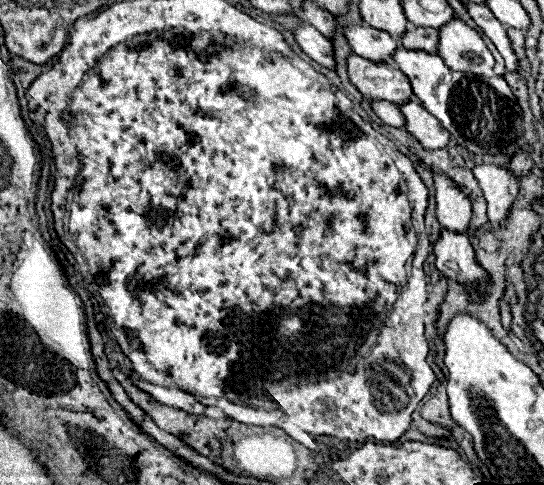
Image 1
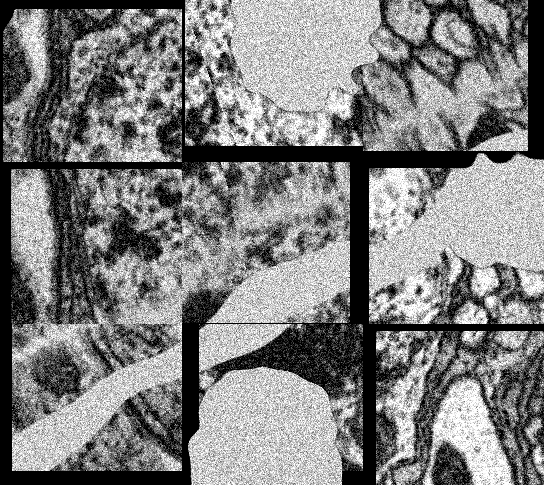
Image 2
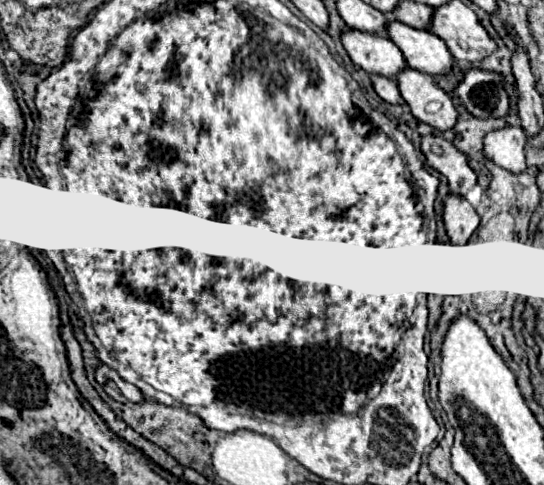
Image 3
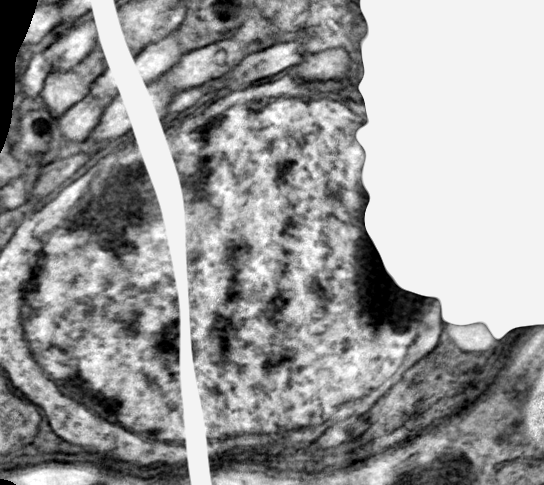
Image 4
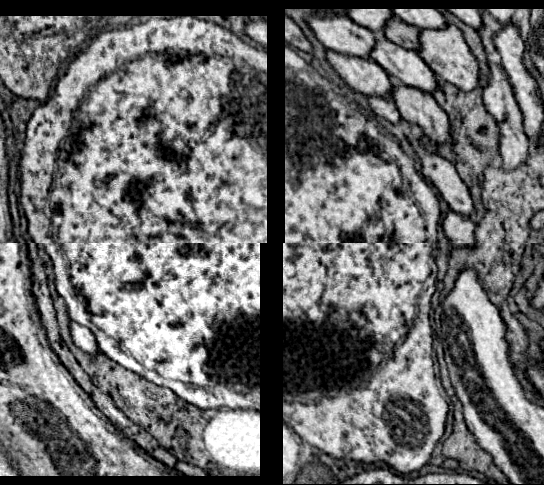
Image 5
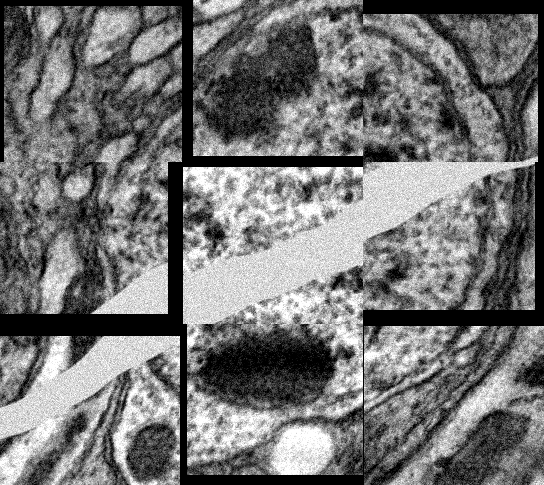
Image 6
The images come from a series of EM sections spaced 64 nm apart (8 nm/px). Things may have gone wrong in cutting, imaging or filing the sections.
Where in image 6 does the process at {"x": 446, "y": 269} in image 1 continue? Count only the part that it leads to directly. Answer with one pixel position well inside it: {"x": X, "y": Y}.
{"x": 77, "y": 184}

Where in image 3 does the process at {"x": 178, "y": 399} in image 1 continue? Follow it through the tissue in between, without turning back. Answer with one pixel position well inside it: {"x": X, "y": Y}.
{"x": 124, "y": 392}

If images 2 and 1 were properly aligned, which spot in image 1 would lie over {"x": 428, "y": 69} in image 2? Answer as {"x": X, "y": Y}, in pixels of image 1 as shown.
{"x": 406, "y": 45}

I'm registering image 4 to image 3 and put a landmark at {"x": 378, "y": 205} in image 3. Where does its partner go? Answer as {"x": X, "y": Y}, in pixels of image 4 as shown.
{"x": 285, "y": 135}

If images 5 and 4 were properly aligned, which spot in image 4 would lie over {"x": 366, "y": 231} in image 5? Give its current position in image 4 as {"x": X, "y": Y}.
{"x": 280, "y": 158}

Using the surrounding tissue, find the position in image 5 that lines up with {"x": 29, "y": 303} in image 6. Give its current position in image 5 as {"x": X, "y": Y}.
{"x": 502, "y": 329}

